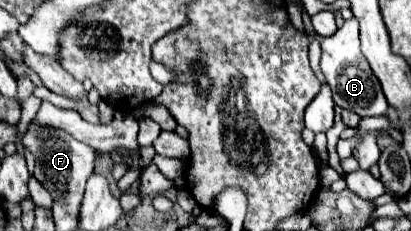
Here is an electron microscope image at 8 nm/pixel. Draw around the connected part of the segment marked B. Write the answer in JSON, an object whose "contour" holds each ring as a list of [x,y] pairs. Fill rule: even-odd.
{"contour":[[[349,19],[343,23],[343,27],[337,29],[335,35],[324,37],[316,34],[315,38],[323,47],[323,57],[321,57],[321,71],[333,91],[333,101],[343,107],[349,109],[353,113],[357,113],[359,117],[377,117],[377,115],[385,115],[389,109],[389,103],[381,91],[381,85],[377,83],[377,77],[373,75],[373,71],[369,71],[369,65],[361,53],[359,47],[359,23],[357,19]]]}

